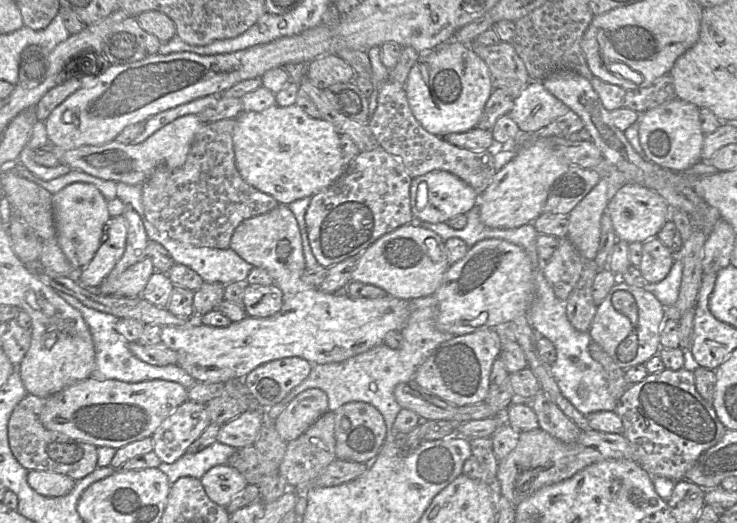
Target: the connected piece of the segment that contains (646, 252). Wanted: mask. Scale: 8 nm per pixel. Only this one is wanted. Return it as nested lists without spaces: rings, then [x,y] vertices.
[[[654,237],[642,244],[642,259],[639,269],[647,284],[662,281],[670,272],[676,259],[674,255],[658,237]]]

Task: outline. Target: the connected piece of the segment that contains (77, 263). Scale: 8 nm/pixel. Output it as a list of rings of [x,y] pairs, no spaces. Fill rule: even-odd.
[[[76,182],[52,195],[52,206],[57,230],[56,241],[70,262],[75,272],[73,277],[76,278],[77,271],[85,268],[90,263],[102,242],[107,238],[106,236],[102,238],[104,227],[111,218],[108,212],[107,200],[94,185]]]

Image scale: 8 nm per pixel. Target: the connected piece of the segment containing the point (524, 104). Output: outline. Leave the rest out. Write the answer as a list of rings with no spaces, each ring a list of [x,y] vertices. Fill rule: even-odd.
[[[531,81],[514,99],[508,115],[518,125],[521,132],[537,131],[571,110],[561,100],[551,94],[542,81]]]

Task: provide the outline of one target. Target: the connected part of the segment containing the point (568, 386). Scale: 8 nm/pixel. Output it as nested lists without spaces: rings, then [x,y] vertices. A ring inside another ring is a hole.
[[[478,203],[466,213],[466,216],[467,224],[461,230],[450,227],[446,222],[433,224],[413,219],[412,224],[436,232],[444,241],[453,237],[460,238],[468,247],[489,238],[506,240],[521,247],[528,255],[533,268],[534,296],[527,311],[527,319],[535,332],[541,337],[549,339],[555,346],[556,360],[551,364],[551,372],[562,395],[585,417],[597,411],[615,411],[618,401],[609,392],[605,370],[598,361],[592,358],[589,352],[589,345],[592,342],[589,332],[580,332],[571,325],[566,315],[566,302],[556,297],[553,288],[542,272],[544,262],[540,260],[537,254],[538,232],[534,225],[528,223],[512,229],[489,228],[481,222]],[[579,387],[586,390],[586,398],[579,397]]]

